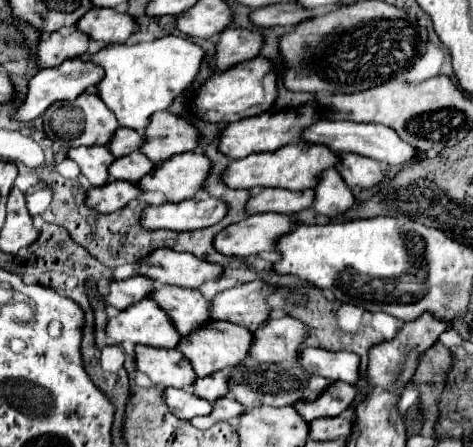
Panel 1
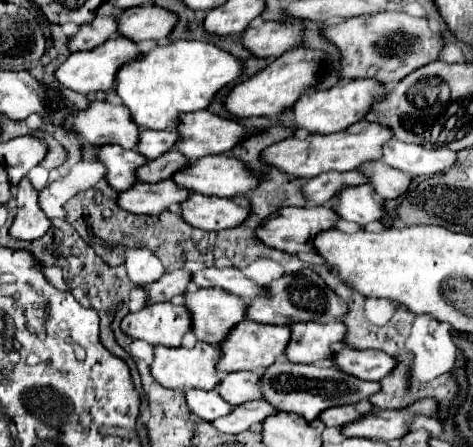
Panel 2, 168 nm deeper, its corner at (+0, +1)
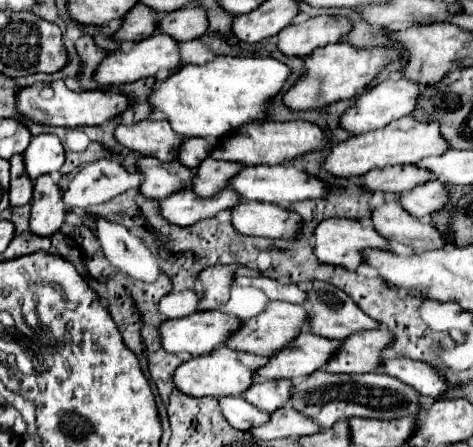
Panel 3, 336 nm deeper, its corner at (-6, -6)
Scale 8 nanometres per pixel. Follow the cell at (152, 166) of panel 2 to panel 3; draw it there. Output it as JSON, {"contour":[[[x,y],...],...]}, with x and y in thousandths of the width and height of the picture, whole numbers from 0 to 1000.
{"contour":[[[436,353],[423,362],[423,371],[410,380],[410,398],[397,425],[406,425],[419,438],[448,438],[465,425],[474,425],[474,412],[507,380],[507,367],[474,362],[474,358],[452,358]]]}

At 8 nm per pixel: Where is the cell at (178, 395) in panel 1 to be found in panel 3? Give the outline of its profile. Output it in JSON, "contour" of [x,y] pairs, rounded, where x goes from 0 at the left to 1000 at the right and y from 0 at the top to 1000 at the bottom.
{"contour":[[[465,886],[461,904],[482,949],[503,962],[520,962],[541,949],[558,949],[558,940],[567,940],[562,922],[550,922],[507,886]]]}

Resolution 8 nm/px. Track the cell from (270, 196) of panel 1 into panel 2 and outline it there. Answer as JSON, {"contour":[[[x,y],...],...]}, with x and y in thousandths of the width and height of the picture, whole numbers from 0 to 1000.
{"contour":[[[761,378],[736,383],[736,387],[693,383],[693,387],[681,387],[681,391],[647,405],[638,414],[638,427],[643,427],[643,436],[655,454],[685,459],[693,445],[710,441],[723,423],[757,418],[757,414],[770,414],[770,409],[778,409],[778,396]]]}

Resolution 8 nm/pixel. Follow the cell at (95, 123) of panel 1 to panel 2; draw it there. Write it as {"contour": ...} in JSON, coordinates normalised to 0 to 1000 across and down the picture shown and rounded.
{"contour":[[[199,226],[182,248],[148,253],[140,289],[190,324],[254,324],[262,333],[283,333],[296,298],[296,284],[275,271],[275,248],[262,235],[224,226]]]}

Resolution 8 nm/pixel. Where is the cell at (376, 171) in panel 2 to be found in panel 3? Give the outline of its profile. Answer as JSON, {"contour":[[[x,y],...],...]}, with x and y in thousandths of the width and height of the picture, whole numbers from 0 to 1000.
{"contour":[[[905,403],[892,407],[884,416],[875,416],[871,425],[846,434],[841,452],[884,492],[901,492],[913,474],[930,470],[943,461],[947,452],[947,430],[939,421],[934,407],[926,403]]]}

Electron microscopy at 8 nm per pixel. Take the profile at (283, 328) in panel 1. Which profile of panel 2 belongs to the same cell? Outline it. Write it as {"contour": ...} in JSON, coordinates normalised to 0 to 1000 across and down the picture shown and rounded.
{"contour":[[[622,723],[605,799],[617,812],[668,812],[706,799],[706,781],[732,754],[732,727],[702,723]]]}

